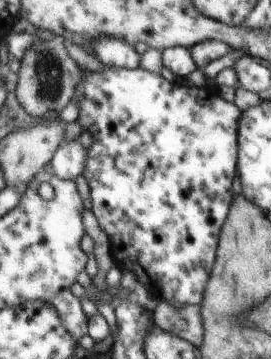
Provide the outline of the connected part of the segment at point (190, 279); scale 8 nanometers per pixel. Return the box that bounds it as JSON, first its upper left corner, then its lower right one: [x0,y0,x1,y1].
[74,66,244,306]

